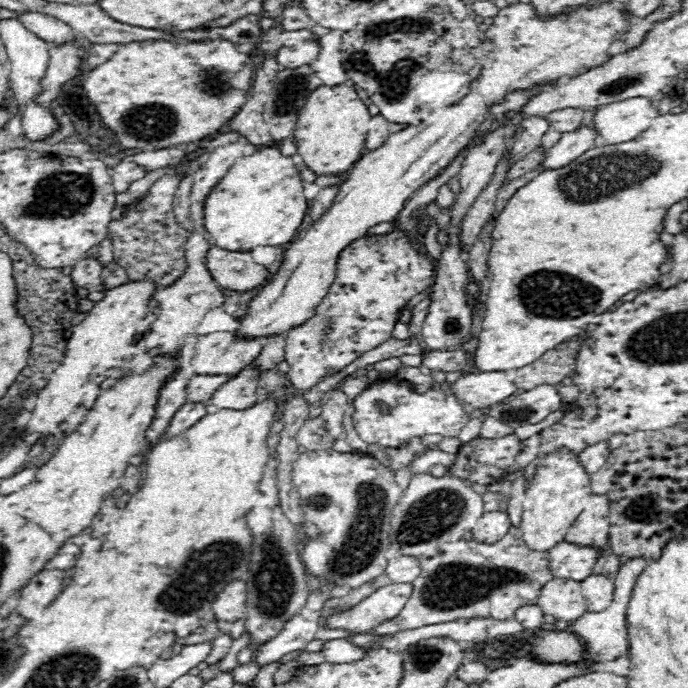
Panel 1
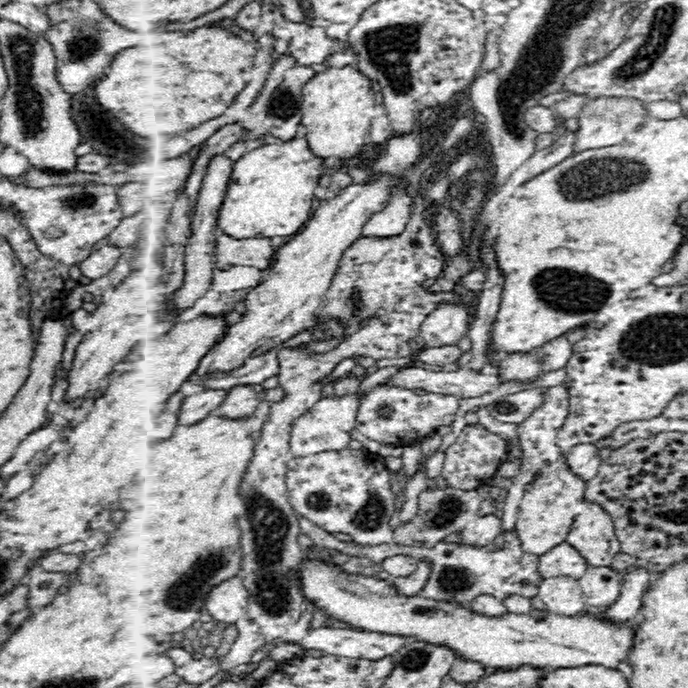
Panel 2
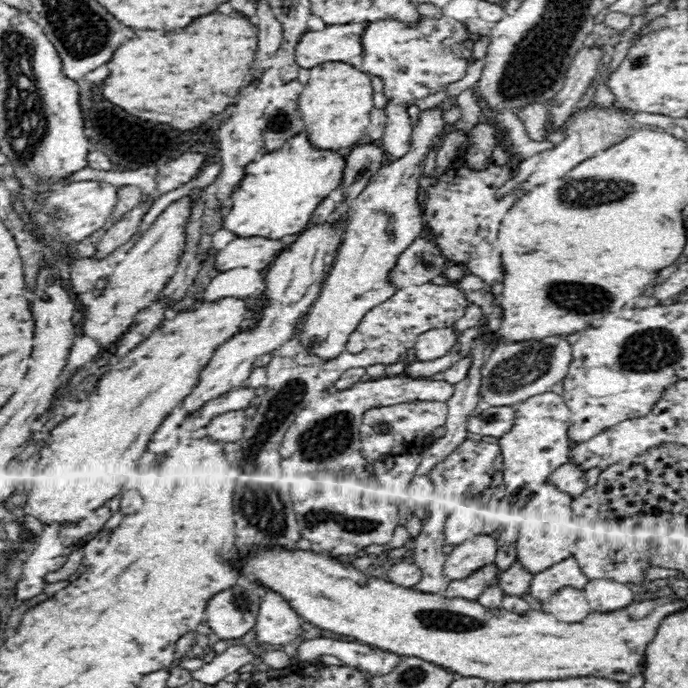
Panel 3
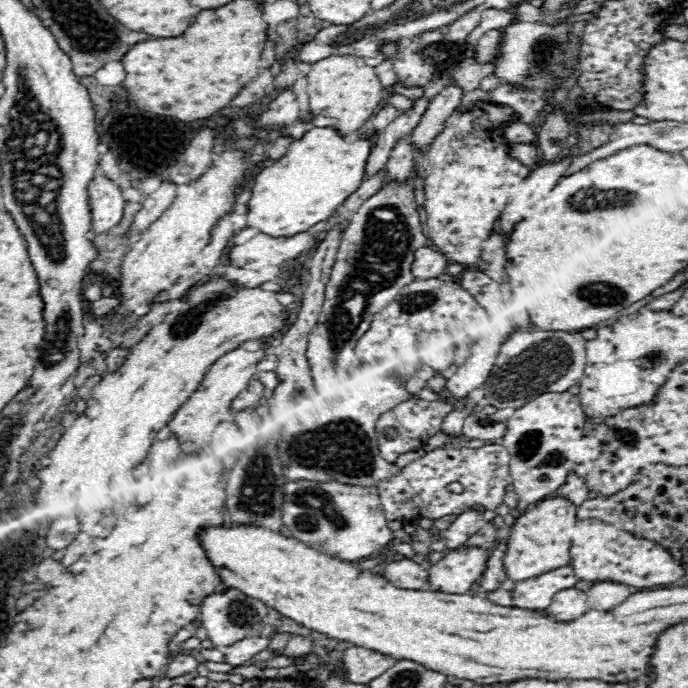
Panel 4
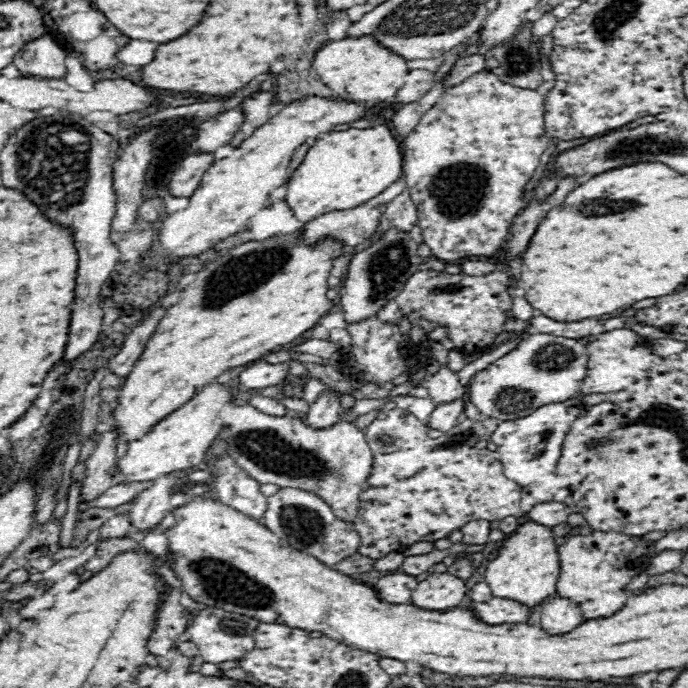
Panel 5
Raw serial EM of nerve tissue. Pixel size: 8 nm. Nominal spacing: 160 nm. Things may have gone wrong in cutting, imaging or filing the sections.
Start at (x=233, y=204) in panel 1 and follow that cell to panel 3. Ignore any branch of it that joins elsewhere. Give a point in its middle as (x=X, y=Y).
(x=280, y=191)

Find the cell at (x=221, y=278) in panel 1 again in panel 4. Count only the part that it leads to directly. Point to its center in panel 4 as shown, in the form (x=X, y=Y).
(x=261, y=252)

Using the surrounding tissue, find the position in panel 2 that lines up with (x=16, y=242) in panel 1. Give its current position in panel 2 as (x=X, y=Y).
(x=16, y=248)

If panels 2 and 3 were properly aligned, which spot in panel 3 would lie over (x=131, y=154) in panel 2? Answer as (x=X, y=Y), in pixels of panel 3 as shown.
(x=124, y=148)

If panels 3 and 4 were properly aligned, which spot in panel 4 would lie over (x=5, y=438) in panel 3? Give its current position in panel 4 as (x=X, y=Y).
(x=7, y=440)

